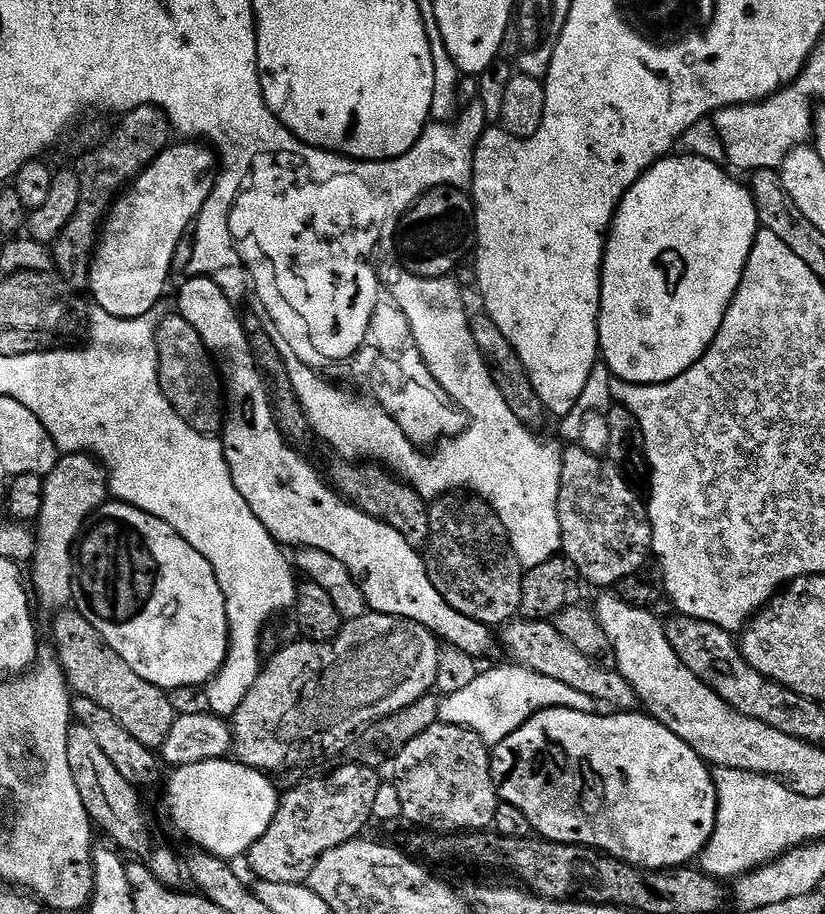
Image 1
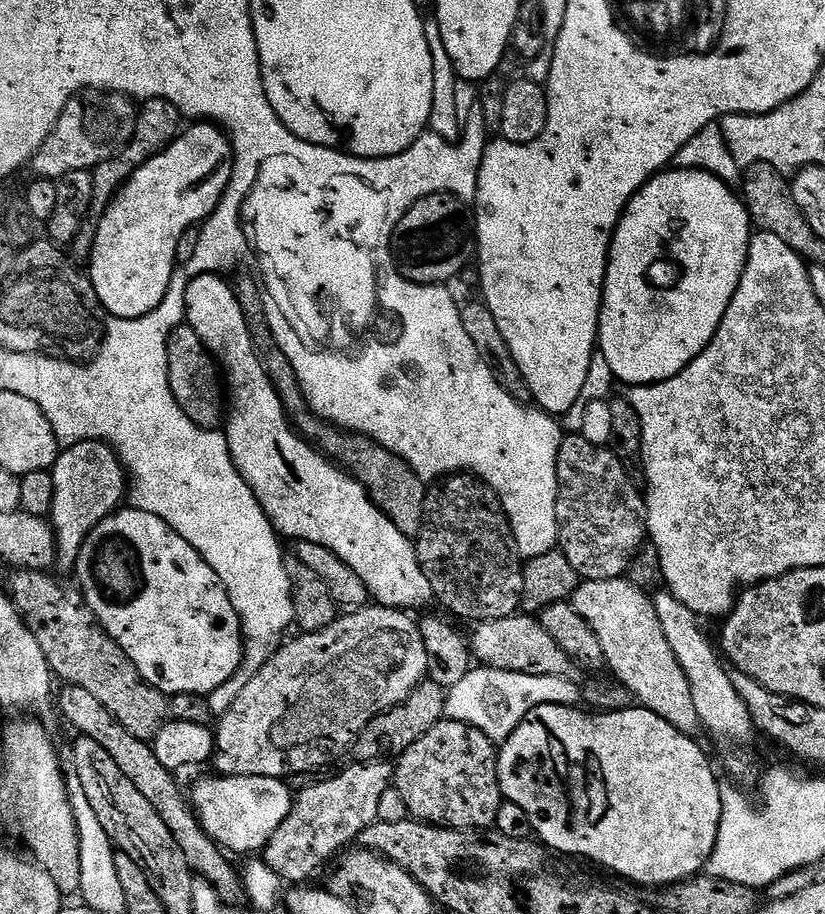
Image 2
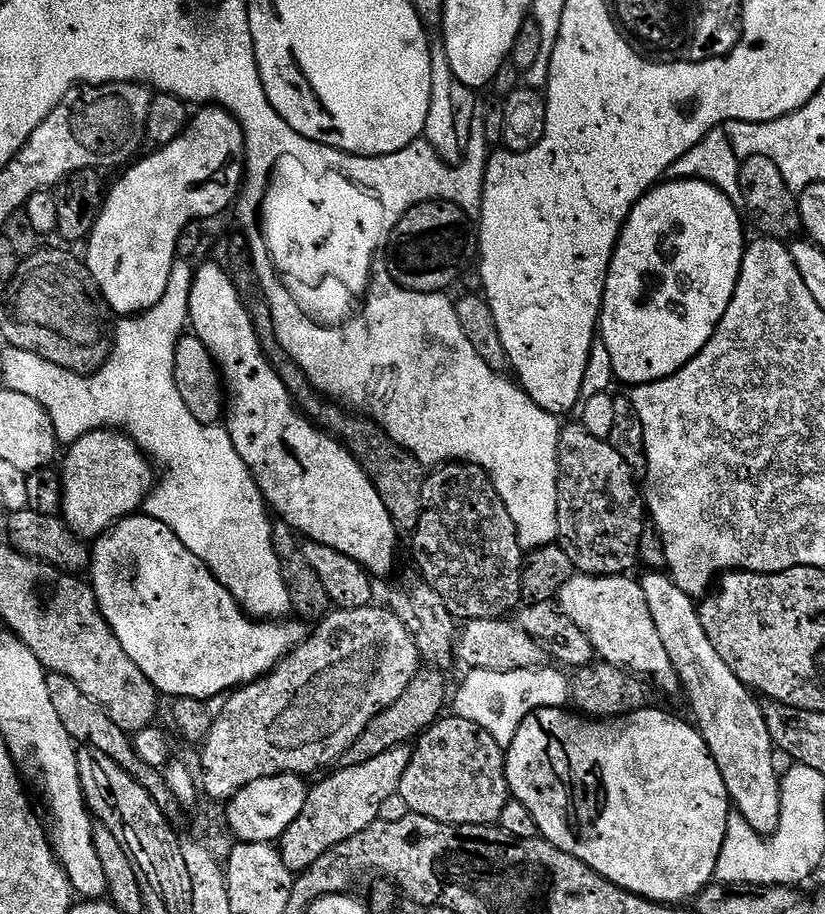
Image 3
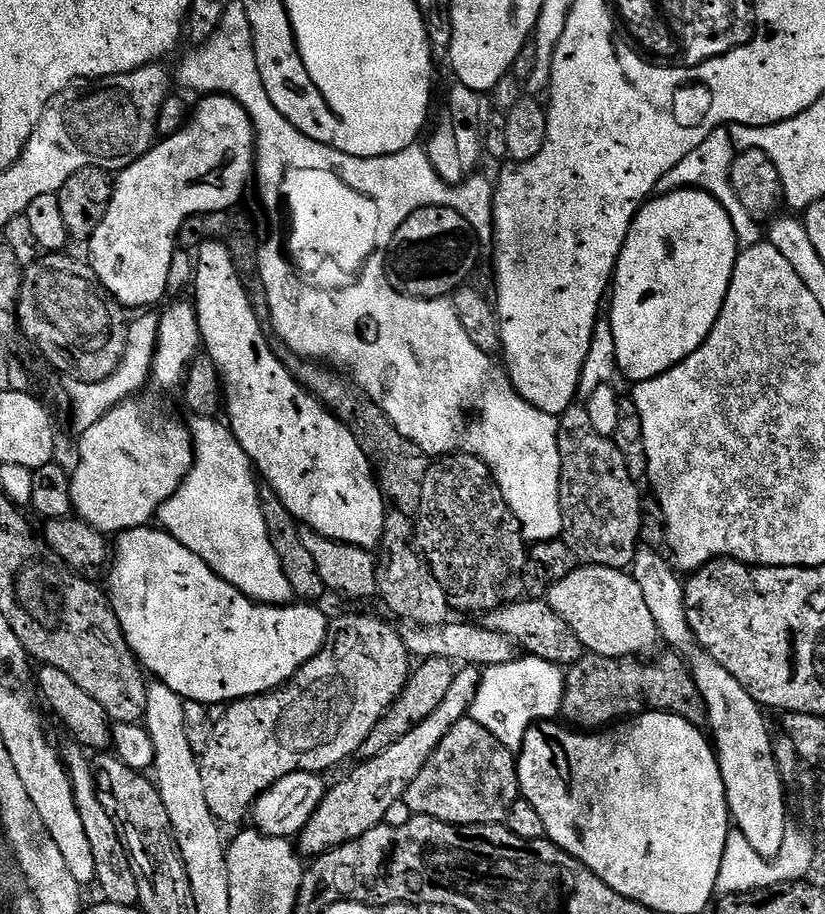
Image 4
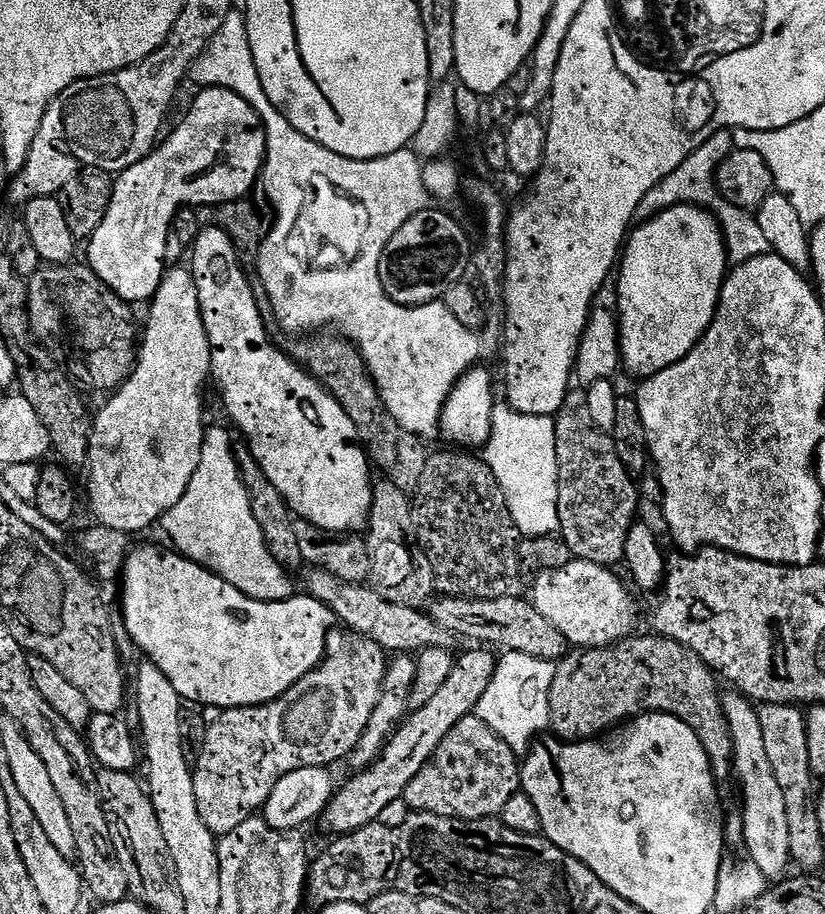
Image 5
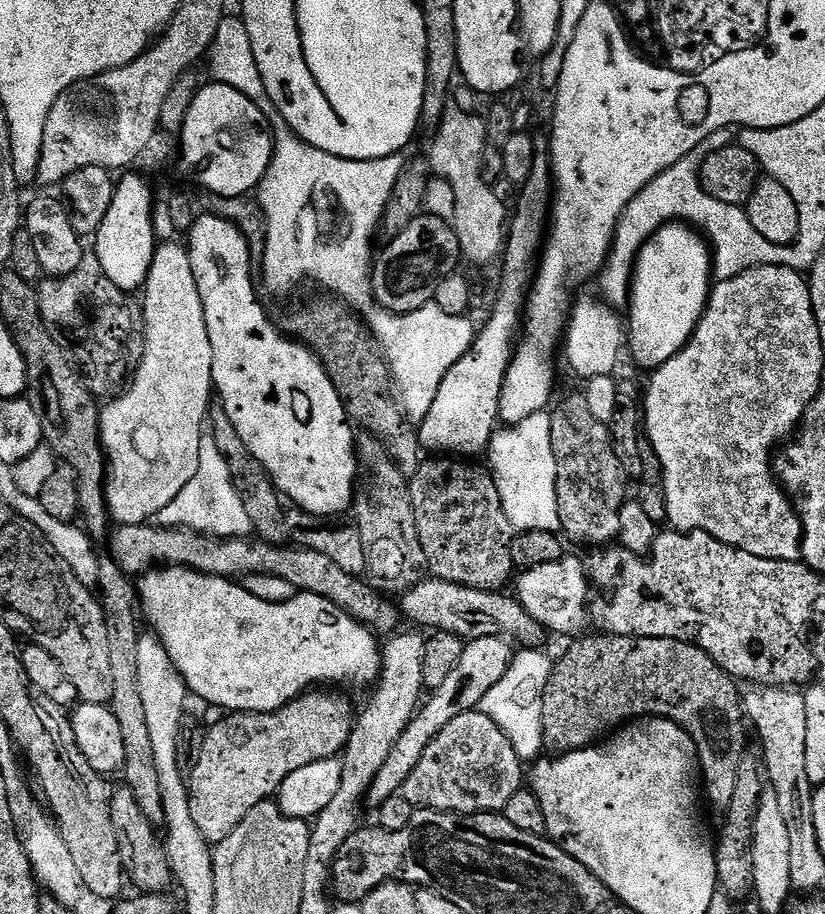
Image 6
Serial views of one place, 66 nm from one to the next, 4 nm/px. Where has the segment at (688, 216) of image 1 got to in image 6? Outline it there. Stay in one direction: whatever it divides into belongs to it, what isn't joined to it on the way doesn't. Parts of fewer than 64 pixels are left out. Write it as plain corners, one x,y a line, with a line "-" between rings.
683,223
663,224
636,256
632,293
626,309
626,344
640,368
655,370
690,342
714,287
712,249
697,229

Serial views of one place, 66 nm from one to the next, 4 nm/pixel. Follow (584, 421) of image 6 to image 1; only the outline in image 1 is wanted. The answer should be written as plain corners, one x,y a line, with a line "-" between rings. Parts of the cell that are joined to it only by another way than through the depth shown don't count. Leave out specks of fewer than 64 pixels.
579,446
563,449
560,465
560,489
558,490
558,522
562,526
563,555
580,572
580,579
589,585
597,584
600,590
608,590
627,578
646,568
652,550
652,523
648,517
647,503
631,488
629,477
611,459
595,456

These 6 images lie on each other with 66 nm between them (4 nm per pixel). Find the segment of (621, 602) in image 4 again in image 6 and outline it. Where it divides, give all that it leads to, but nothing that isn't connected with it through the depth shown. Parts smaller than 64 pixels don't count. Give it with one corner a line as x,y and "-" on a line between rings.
571,554
563,559
548,563
533,563
531,567
515,581
514,595
520,605
549,633
561,632
567,638
583,633
588,624
588,588
590,577
583,559

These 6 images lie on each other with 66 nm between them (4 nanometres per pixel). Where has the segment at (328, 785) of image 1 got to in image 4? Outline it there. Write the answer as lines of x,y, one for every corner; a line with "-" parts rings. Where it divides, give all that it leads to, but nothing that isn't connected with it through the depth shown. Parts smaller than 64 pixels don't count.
475,666
461,667
453,675
450,686
440,700
440,705
431,714
425,716
406,734
402,734
398,742
383,748
377,756
369,756
360,762
364,764
358,765
349,776
342,777
328,793
325,791
313,807
312,816
299,829
299,855
304,858
321,856
331,848
337,848
339,844
357,840
359,836
366,834
366,830
384,823
384,814
394,796
392,791
411,780
428,760
433,749
440,744
445,733
459,720
469,715
471,700
477,685
480,684
481,675
481,669

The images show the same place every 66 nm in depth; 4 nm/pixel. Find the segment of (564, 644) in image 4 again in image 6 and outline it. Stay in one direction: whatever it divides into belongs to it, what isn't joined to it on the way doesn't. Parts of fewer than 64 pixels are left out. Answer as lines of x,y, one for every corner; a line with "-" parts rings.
426,578
420,584
409,588
399,597
398,607
405,617
408,616
421,629
449,632
467,642
478,638
504,637
509,642
515,642
524,650
536,650
546,637
546,629
539,624
520,605
515,595
504,596
503,591
487,592
474,590
470,586
458,586
454,582

